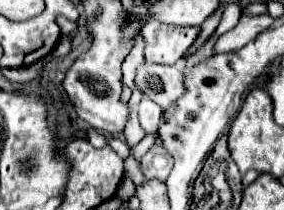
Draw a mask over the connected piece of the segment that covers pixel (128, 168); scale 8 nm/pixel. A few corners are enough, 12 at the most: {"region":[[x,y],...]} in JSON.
{"region":[[125,159],[125,175],[135,187],[143,185],[145,177],[137,159]]}

